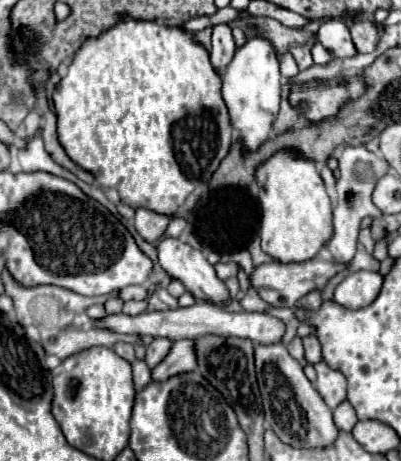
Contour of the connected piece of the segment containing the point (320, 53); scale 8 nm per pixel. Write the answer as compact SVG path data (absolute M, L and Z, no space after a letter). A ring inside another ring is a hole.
M315 42L315 46L311 48L311 54L313 54L315 64L327 64L331 60L331 52L327 48L323 48L321 42Z

